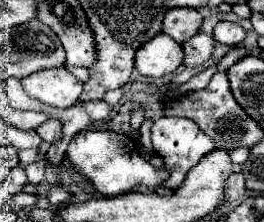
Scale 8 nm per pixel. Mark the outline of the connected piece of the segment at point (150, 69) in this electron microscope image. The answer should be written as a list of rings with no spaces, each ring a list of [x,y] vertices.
[[[158,33],[136,51],[136,69],[148,79],[160,79],[176,71],[182,61],[182,47],[164,33]]]

